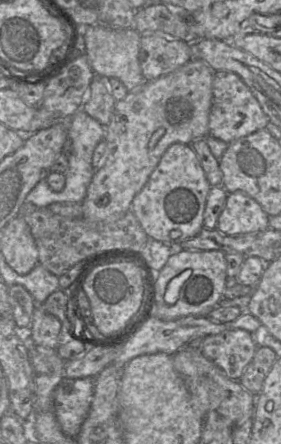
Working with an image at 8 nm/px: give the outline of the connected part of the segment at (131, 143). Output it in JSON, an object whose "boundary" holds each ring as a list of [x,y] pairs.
{"boundary":[[[192,58],[188,63],[152,81],[116,101],[111,120],[105,129],[106,157],[95,170],[83,199],[82,217],[93,222],[114,221],[131,210],[135,195],[143,188],[166,150],[174,143],[191,145],[209,135],[209,115],[212,105],[214,71],[202,60]]]}

